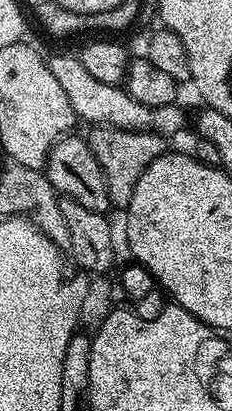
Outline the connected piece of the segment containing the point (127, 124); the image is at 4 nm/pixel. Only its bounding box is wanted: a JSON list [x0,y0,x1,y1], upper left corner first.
[48,55,186,137]

